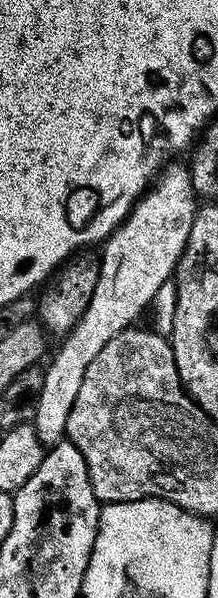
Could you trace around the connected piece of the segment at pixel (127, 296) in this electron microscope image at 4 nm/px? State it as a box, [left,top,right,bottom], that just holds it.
[33,163,197,446]

